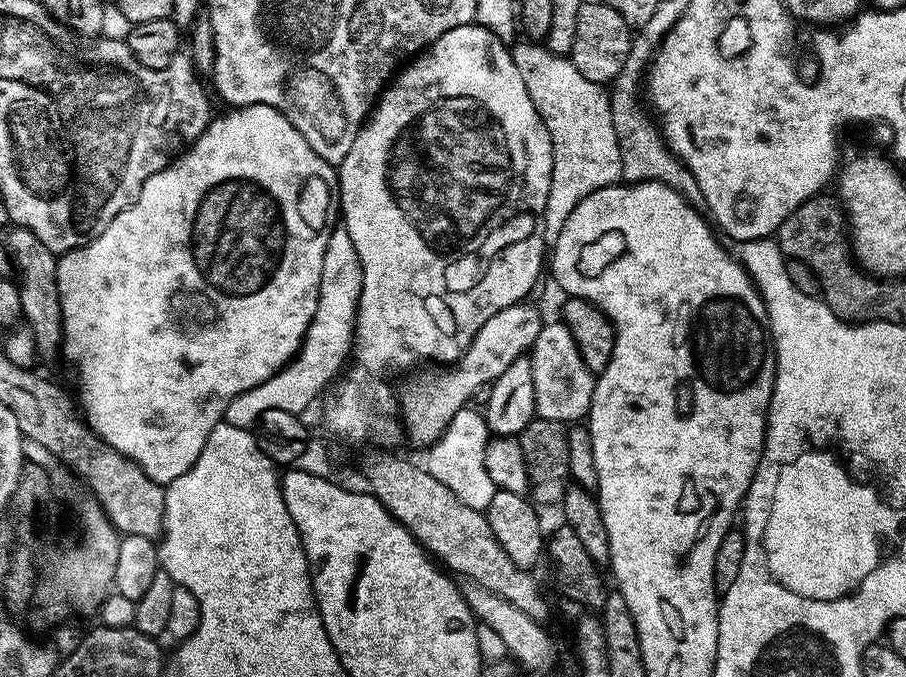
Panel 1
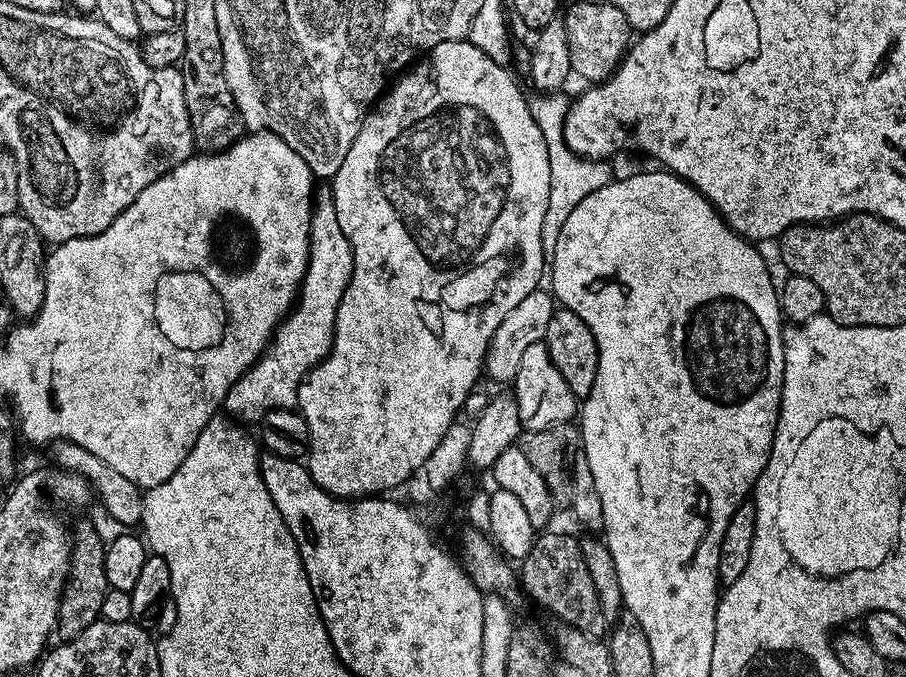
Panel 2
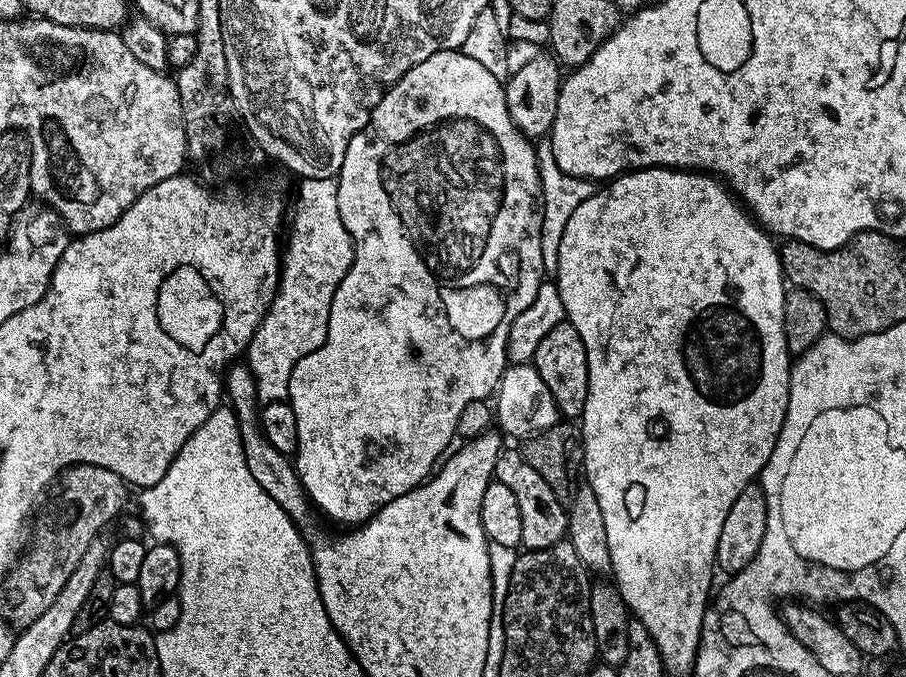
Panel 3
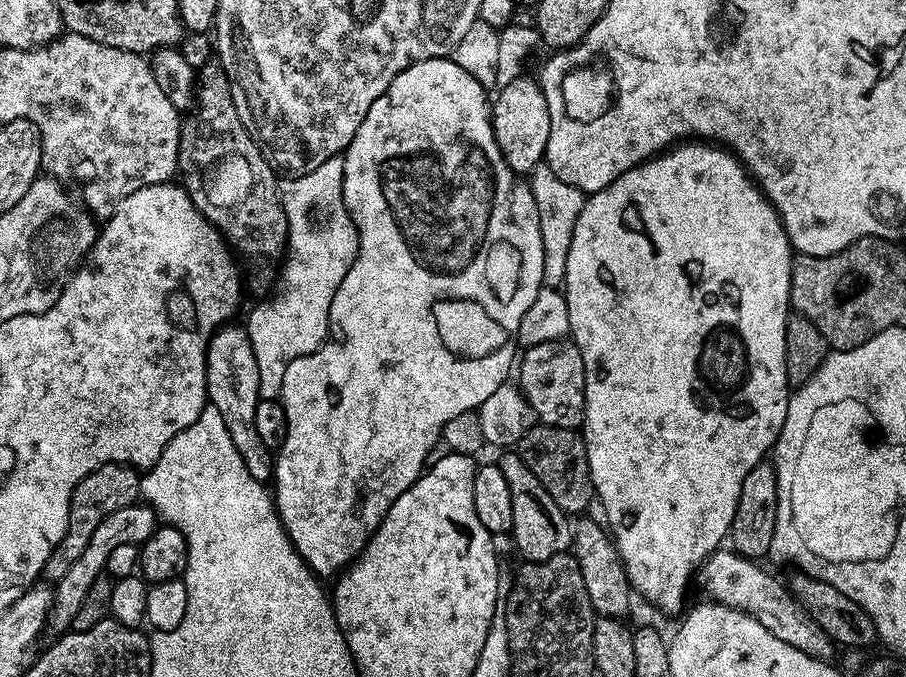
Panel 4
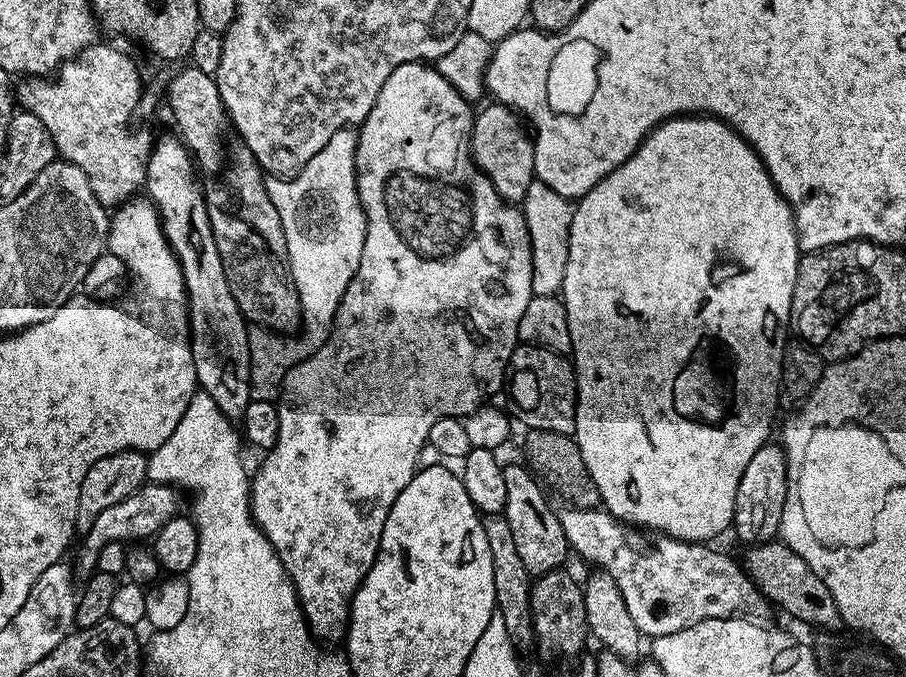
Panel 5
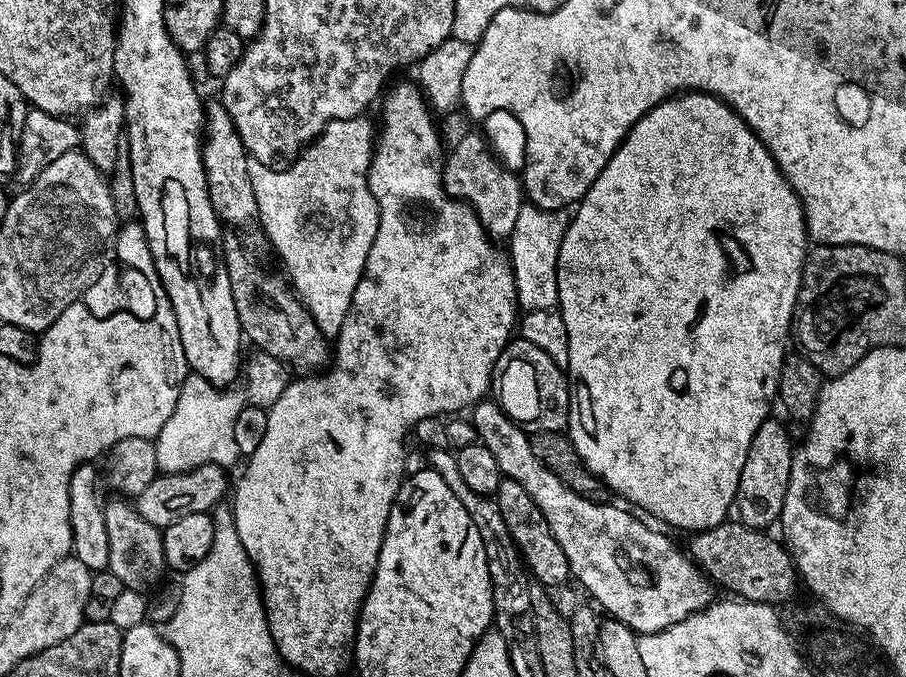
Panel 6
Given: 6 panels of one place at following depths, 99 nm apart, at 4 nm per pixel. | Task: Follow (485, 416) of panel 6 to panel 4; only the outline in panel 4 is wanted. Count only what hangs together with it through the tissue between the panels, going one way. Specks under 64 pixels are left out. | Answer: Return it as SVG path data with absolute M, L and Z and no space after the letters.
M717 550L700 565L698 584L700 580L700 588L708 595L705 597L709 601L725 604L753 616L758 622L762 622L762 626L766 626L766 630L770 630L770 634L774 634L774 638L782 638L782 642L802 650L802 654L816 660L831 661L834 645L822 626L818 626L818 622L814 622L814 618L810 618L804 607L792 597L785 581L783 584L778 577L771 576L766 569L760 567L764 566L755 560L739 556L737 552Z

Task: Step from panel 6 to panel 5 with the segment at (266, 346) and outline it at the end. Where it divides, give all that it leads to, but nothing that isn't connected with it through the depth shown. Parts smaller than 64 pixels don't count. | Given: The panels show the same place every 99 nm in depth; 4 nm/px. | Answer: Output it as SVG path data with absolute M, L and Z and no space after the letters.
M236 142L227 153L223 176L224 184L207 189L206 199L230 294L234 294L234 302L249 325L277 334L295 333L302 324L298 290L288 265L286 230L282 230L282 218L270 202L266 173L250 149Z

